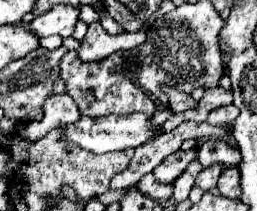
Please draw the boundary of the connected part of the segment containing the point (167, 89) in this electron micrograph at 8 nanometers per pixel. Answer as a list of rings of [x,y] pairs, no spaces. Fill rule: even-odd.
[[[163,86],[163,92],[169,96],[169,108],[171,108],[175,114],[177,114],[177,112],[185,112],[187,108],[191,108],[191,106],[197,104],[191,94],[179,92],[179,90],[171,88],[171,86]]]

